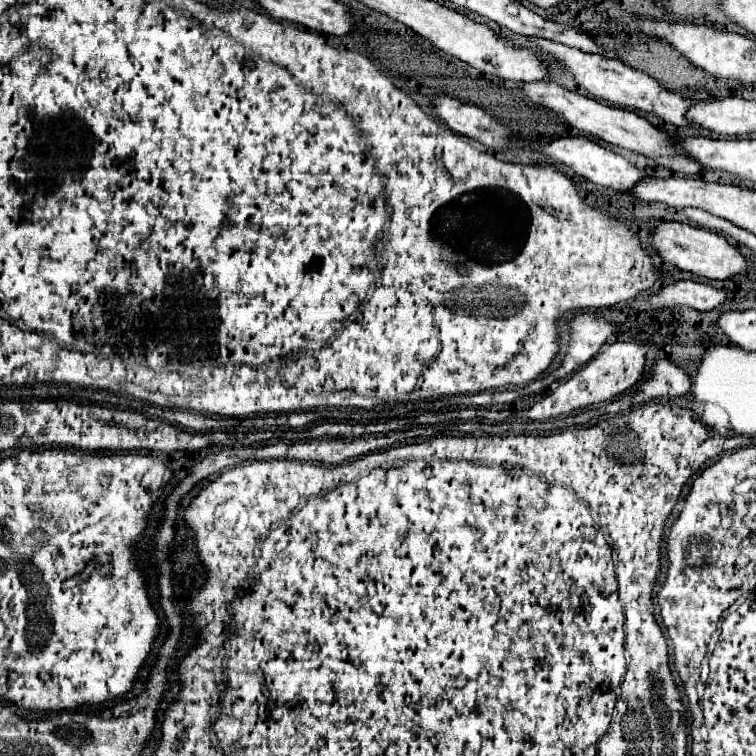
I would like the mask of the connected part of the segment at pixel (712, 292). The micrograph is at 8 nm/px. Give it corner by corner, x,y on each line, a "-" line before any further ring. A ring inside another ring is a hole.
679,280
669,286
661,286
657,294
649,296
649,302
653,306
687,306
695,310
717,310
727,300
727,294
723,288
713,288
711,284
699,284
691,280

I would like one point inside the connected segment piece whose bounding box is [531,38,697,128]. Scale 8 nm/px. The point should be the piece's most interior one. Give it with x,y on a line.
610,80

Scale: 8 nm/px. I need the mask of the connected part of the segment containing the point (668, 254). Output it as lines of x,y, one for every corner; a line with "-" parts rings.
661,222
655,228
651,242
665,262
671,262
695,276
709,278
709,280
733,280
733,278
747,276
747,264
743,254
735,246
731,246
723,236
709,232
705,228
695,228
679,222

